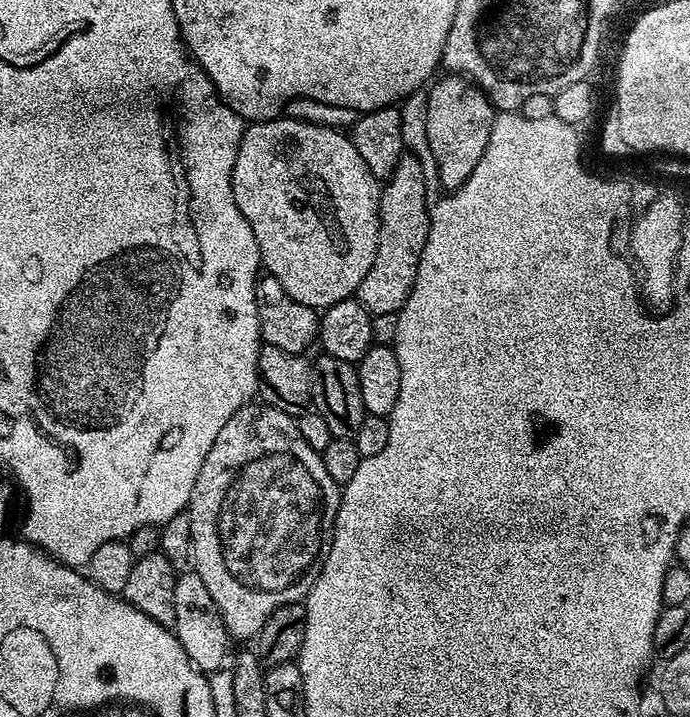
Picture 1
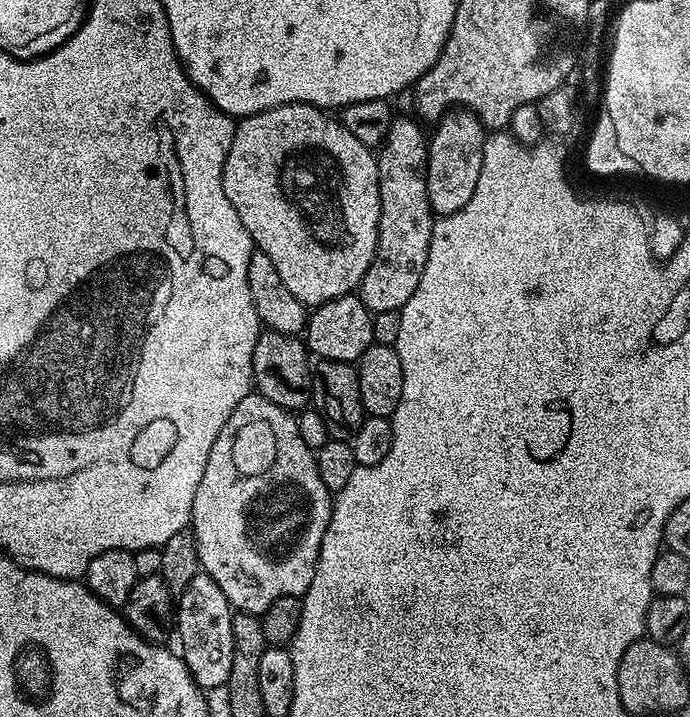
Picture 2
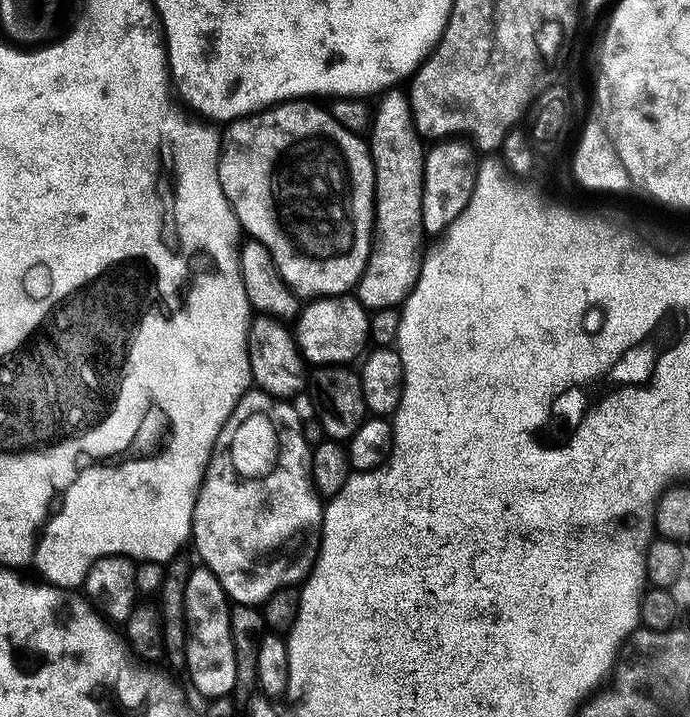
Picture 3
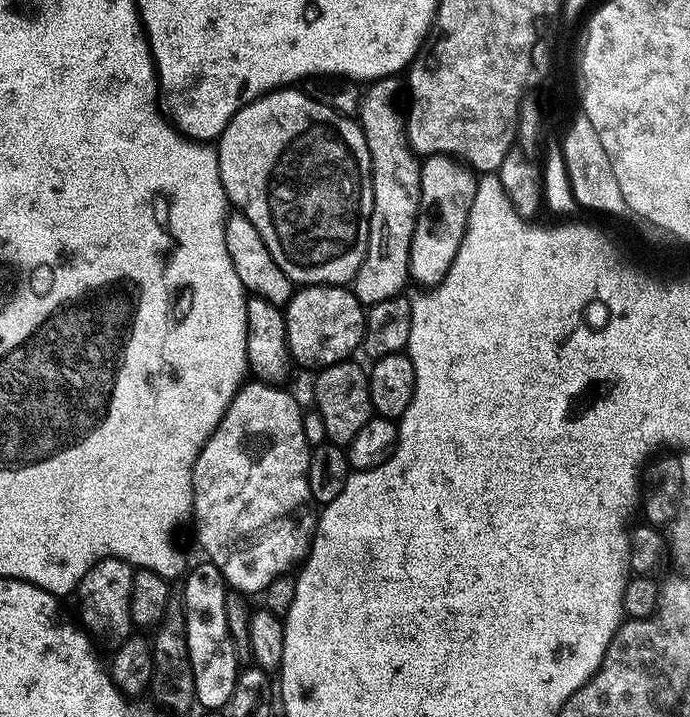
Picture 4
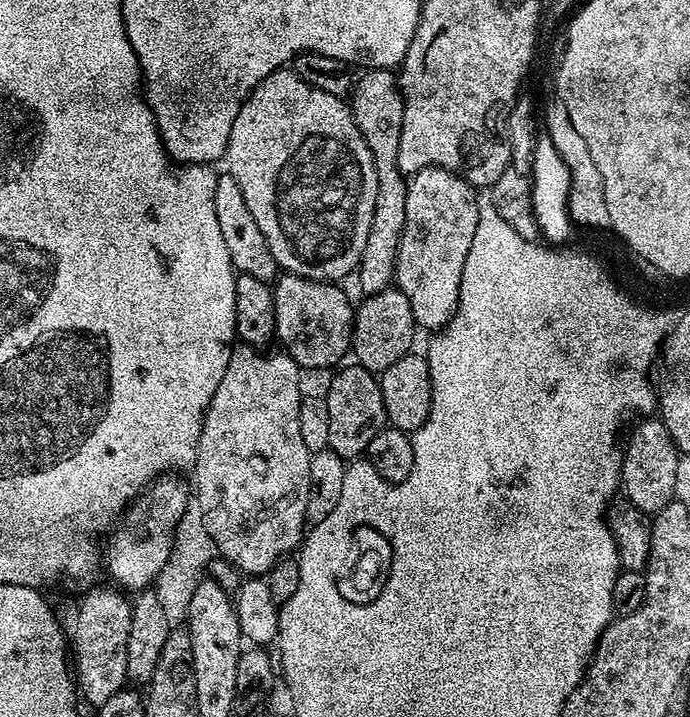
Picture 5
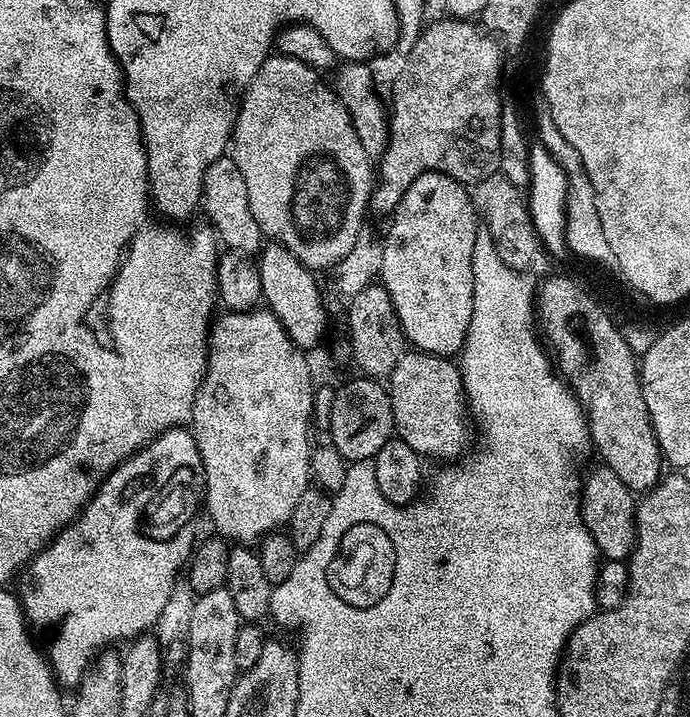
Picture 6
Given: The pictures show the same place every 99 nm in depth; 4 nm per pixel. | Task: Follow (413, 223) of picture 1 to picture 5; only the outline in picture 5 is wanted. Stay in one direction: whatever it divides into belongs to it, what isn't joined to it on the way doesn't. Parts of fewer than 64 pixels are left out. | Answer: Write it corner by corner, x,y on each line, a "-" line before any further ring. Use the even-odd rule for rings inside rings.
369,68
359,73
350,93
352,120
358,126
362,138
372,155
374,170
378,174
378,198
374,202
374,218
370,218
370,234
366,234
366,246
356,266
354,280
360,283
361,293
372,296
393,287
396,279
398,246
402,230
406,226
406,173
398,166
398,150
402,138
402,110
404,99
400,93
400,81
391,68

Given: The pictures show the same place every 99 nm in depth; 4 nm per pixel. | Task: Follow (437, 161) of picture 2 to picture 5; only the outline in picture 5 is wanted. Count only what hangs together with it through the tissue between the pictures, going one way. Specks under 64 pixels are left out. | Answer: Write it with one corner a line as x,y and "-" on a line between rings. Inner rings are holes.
423,168
411,173
406,190
406,226
398,246
394,284
410,298
410,310
414,310
414,318
421,329
439,330
456,312
466,254
470,254
470,242
474,242
474,230
478,230
479,209
477,189
456,173
445,168

